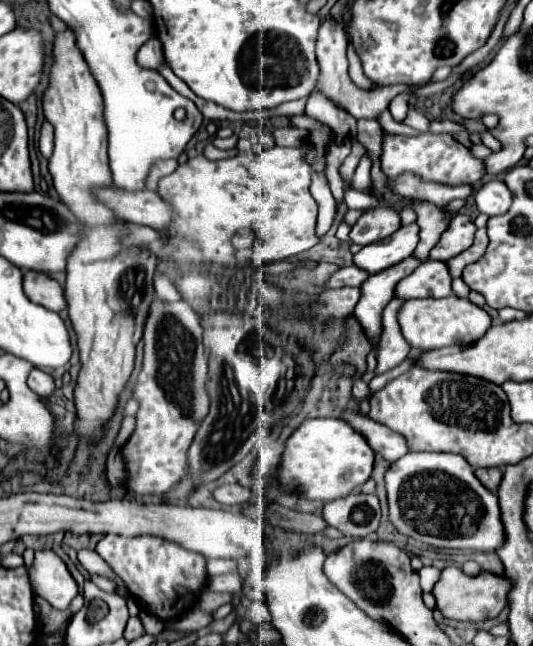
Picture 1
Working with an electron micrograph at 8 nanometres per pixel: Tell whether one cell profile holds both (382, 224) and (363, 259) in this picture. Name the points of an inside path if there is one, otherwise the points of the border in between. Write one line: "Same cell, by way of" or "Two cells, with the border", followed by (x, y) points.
Two cells, with the border (363, 247), (373, 244), (373, 242), (384, 240), (387, 236), (392, 236), (402, 225)

